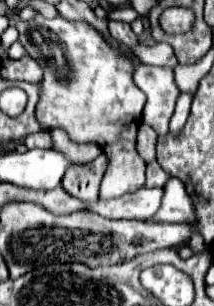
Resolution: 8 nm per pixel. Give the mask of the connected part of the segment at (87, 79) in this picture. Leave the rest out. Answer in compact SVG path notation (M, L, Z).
M36 16L34 20L18 22L16 28L26 54L38 60L44 70L44 78L38 84L42 88L36 104L38 122L46 130L62 128L78 144L94 142L104 150L108 168L100 186L102 200L142 188L146 164L136 152L136 132L142 122L146 94L132 82L134 62L108 46L100 32L86 22L70 22L60 16L52 20Z

